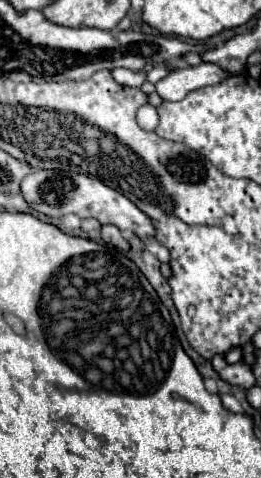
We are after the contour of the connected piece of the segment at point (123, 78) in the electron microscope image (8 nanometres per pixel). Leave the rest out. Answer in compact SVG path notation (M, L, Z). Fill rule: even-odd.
M115 68L115 70L111 70L111 74L121 86L139 88L145 82L145 74L143 72L133 72L133 70L127 70L127 68Z

